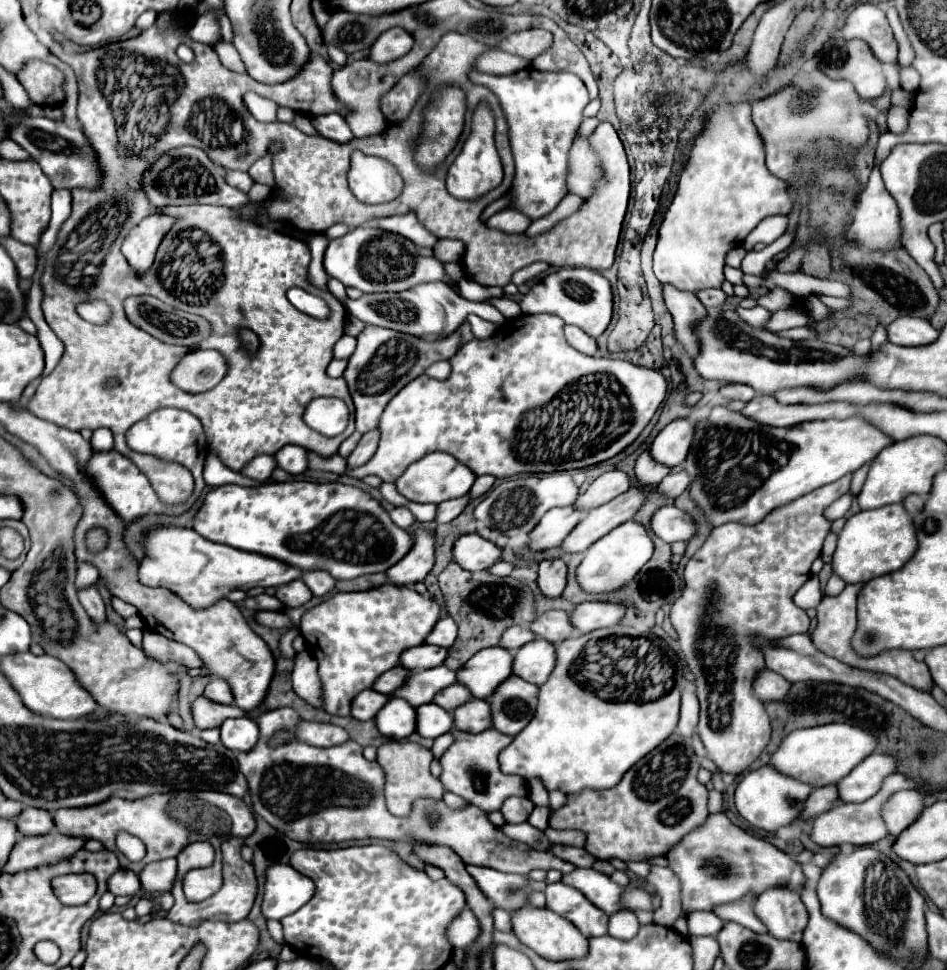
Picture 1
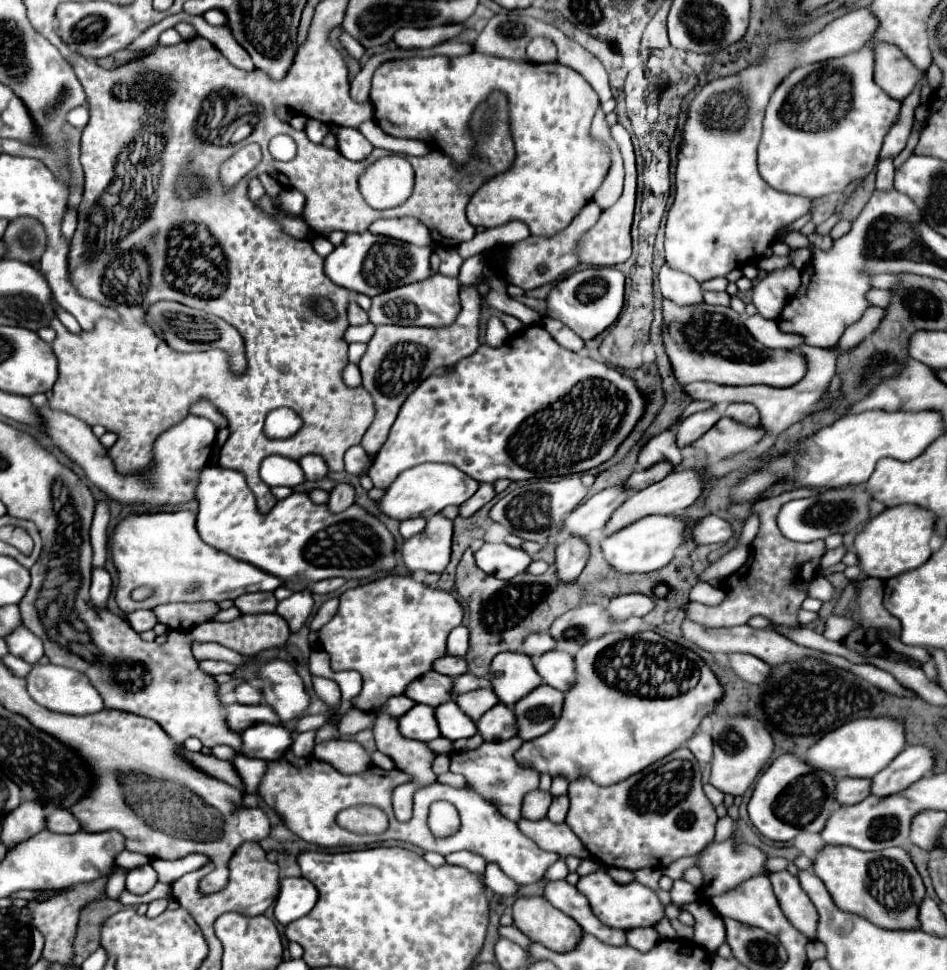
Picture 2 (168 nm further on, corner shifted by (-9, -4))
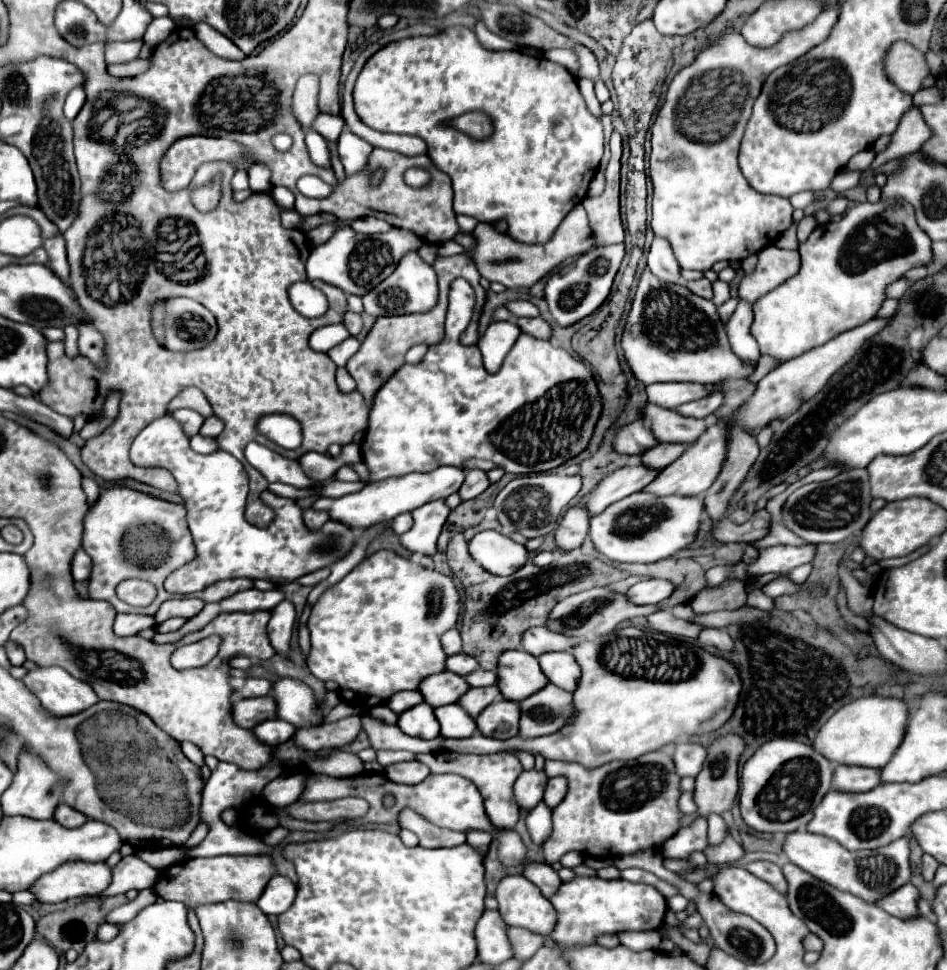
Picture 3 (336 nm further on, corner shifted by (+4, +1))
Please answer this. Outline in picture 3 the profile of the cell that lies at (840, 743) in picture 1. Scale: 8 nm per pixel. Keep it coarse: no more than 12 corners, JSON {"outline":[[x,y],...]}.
{"outline":[[862,696],[816,734],[834,764],[882,768],[904,736],[902,700]]}

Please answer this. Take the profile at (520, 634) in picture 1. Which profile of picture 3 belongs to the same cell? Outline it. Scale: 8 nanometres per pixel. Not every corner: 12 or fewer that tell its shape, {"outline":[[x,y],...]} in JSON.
{"outline":[[544,626],[522,634],[522,648],[532,656],[570,650],[564,634]]}

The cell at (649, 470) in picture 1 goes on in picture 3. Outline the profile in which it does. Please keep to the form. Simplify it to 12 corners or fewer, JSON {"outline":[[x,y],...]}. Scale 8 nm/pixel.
{"outline":[[642,420],[624,426],[614,450],[630,456],[654,448],[654,432]]}

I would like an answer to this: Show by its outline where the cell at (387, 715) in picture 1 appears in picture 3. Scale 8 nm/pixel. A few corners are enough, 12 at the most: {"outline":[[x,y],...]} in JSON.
{"outline":[[426,702],[398,716],[398,728],[424,740],[440,736]]}

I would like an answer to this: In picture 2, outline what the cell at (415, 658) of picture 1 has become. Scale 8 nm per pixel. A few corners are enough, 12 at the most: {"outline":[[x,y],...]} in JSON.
{"outline":[[441,657],[433,669],[457,677],[467,673],[463,657]]}

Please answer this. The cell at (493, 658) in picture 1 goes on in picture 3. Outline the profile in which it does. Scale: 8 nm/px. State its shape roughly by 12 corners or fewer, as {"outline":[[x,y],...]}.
{"outline":[[524,650],[498,656],[498,690],[524,700],[546,686]]}

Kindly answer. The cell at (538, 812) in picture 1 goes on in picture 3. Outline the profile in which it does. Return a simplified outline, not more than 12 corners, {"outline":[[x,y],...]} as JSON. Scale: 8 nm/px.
{"outline":[[550,778],[544,792],[546,806],[554,810],[568,790],[566,778]]}

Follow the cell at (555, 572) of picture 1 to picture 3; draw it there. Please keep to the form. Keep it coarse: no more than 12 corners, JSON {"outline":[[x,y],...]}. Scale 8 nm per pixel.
{"outline":[[582,504],[562,518],[556,546],[564,552],[580,548],[590,516]]}

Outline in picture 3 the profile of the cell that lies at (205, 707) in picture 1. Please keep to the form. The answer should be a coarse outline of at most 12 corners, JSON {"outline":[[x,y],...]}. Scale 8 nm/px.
{"outline":[[246,698],[232,704],[240,728],[276,718],[274,698]]}

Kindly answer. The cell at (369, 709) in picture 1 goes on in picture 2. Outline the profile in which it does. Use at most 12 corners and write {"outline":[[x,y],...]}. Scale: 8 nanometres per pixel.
{"outline":[[391,697],[381,709],[403,717],[417,703],[409,697]]}

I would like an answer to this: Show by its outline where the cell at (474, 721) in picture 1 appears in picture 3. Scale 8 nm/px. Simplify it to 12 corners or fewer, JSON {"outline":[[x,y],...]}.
{"outline":[[498,700],[478,718],[488,738],[518,736],[518,702]]}

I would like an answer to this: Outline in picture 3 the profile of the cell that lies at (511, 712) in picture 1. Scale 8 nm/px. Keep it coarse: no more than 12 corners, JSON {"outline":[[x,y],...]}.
{"outline":[[546,684],[520,702],[520,734],[558,732],[572,694]]}

